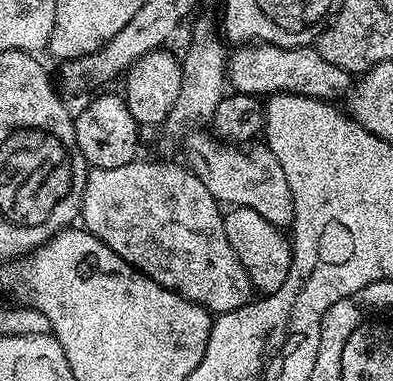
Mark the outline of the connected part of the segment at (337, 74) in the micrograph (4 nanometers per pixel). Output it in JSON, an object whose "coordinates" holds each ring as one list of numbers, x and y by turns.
{"coordinates":[[254,42,252,45,241,45,237,51,228,56,227,59,227,83,234,92,243,95,255,95,268,97,270,95,302,95,312,99,323,99,326,101,341,101,348,96,354,86,355,79,352,74,339,65,331,65,331,61,323,61,323,53,319,53,316,46,308,47,280,47,270,43]]}

